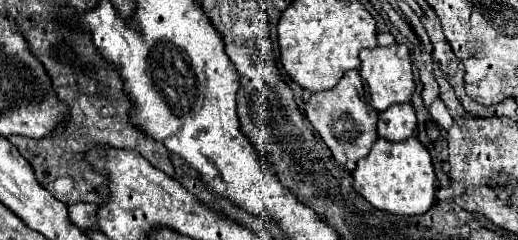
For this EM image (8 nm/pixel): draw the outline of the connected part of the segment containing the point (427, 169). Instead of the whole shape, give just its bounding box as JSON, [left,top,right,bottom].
[354,139,436,215]

